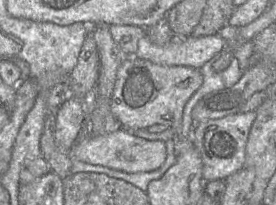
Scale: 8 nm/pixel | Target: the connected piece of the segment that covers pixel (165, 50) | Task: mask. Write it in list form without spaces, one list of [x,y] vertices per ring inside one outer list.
[[[218,33],[194,37],[174,34],[166,45],[156,45],[147,35],[138,42],[136,55],[164,66],[188,66],[200,69],[213,56],[226,47],[226,41]]]

